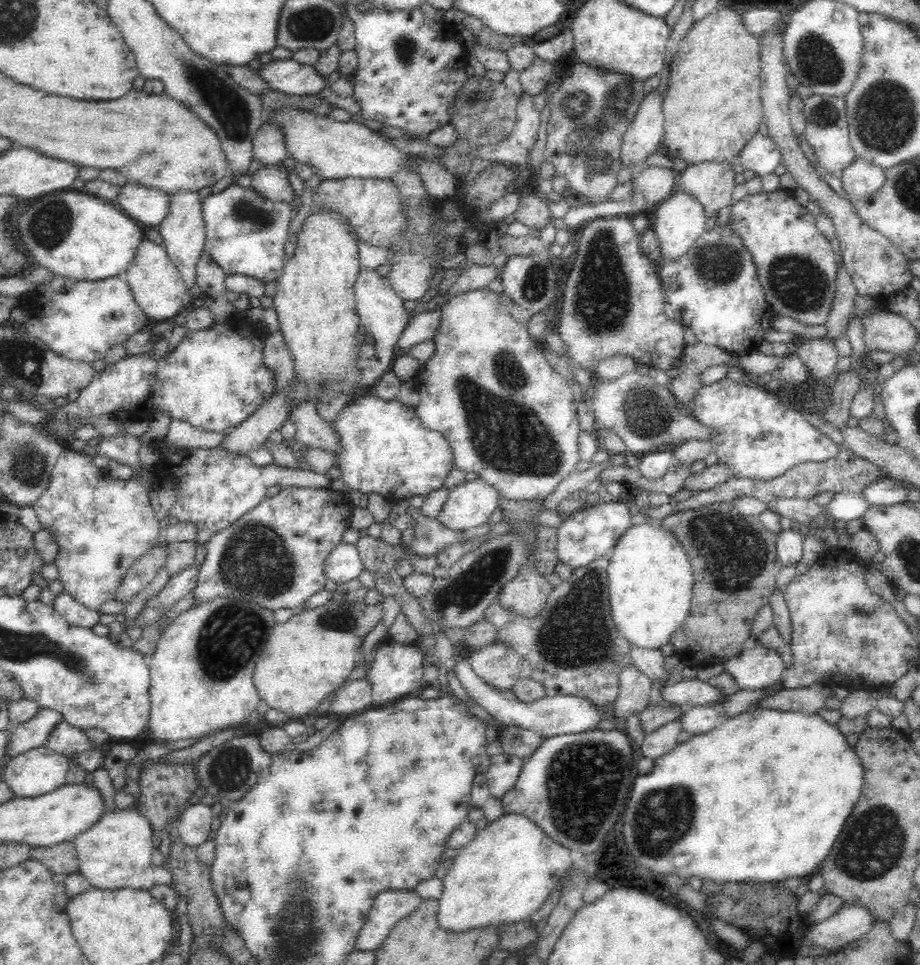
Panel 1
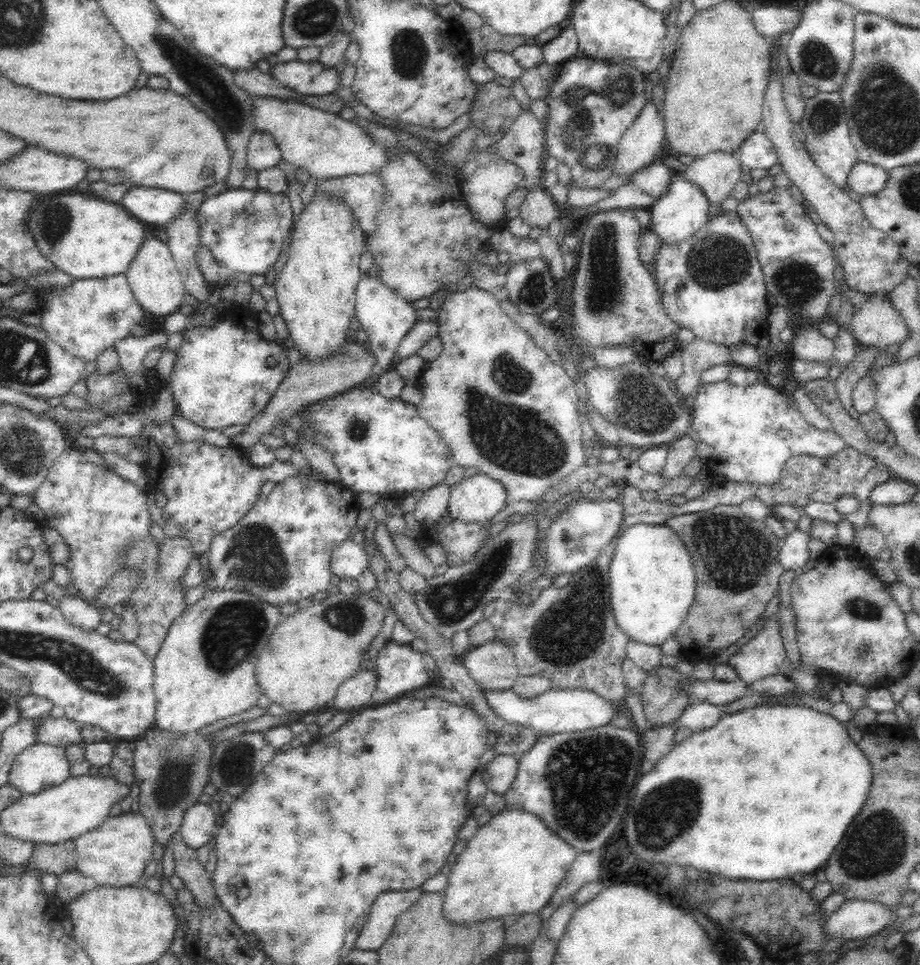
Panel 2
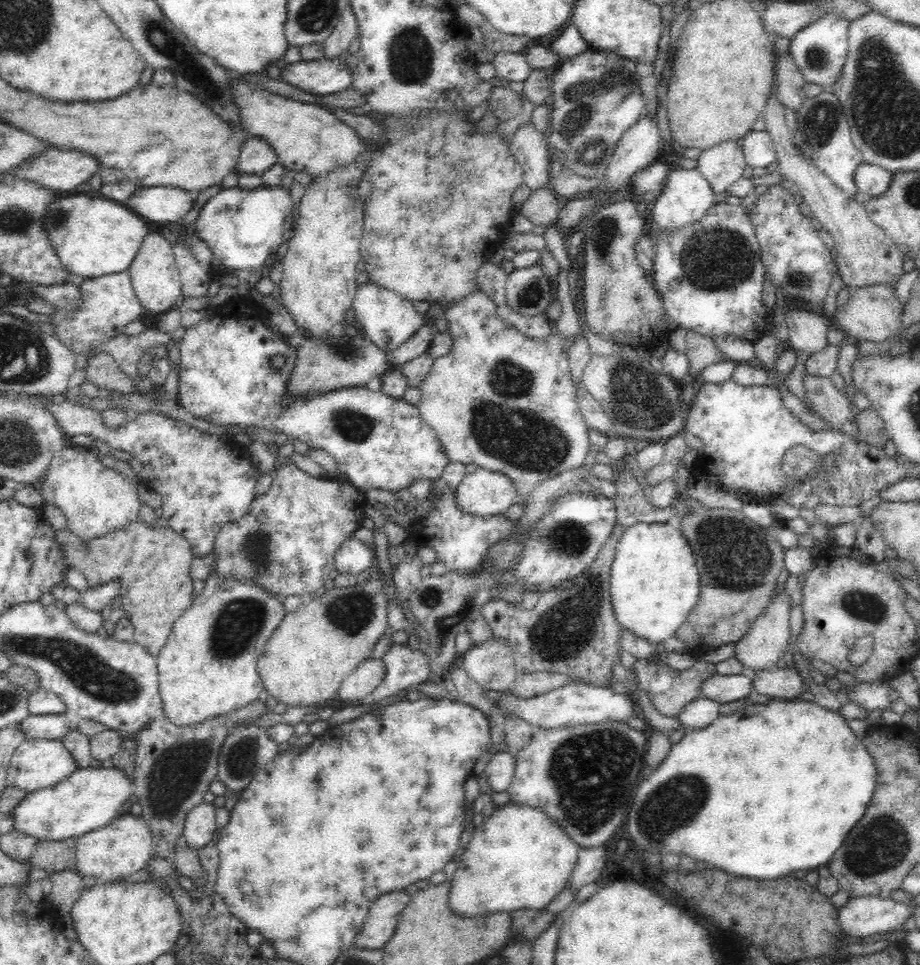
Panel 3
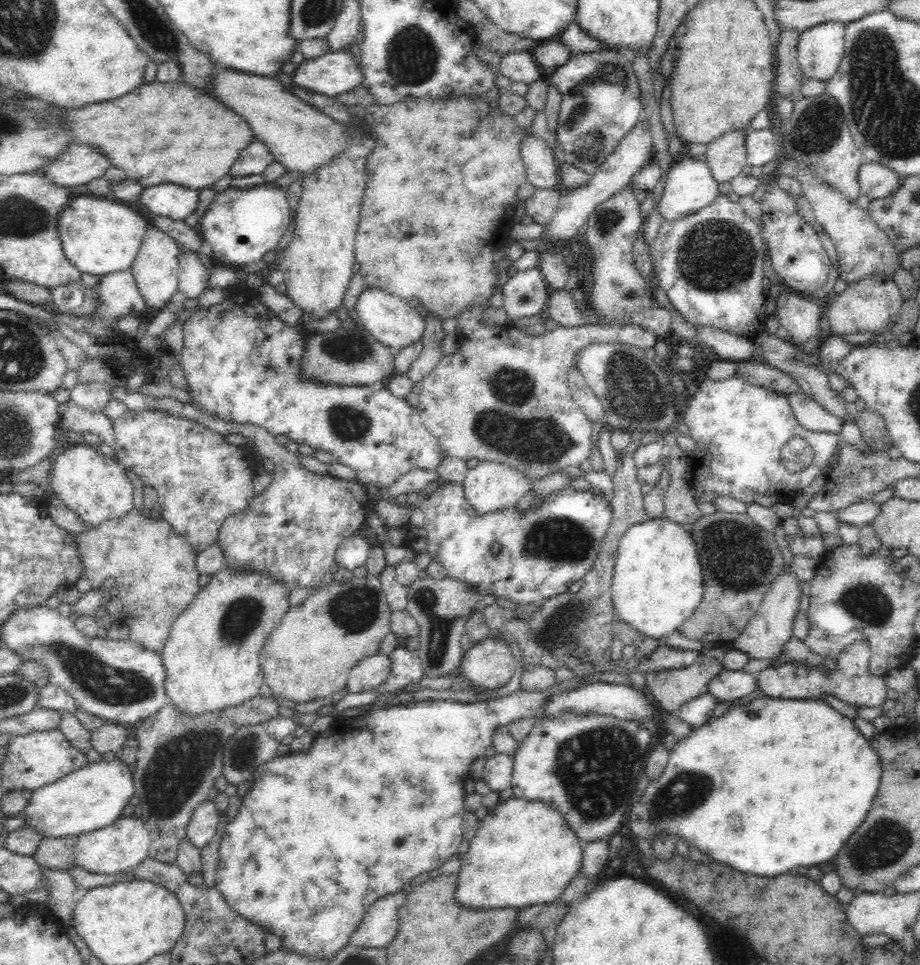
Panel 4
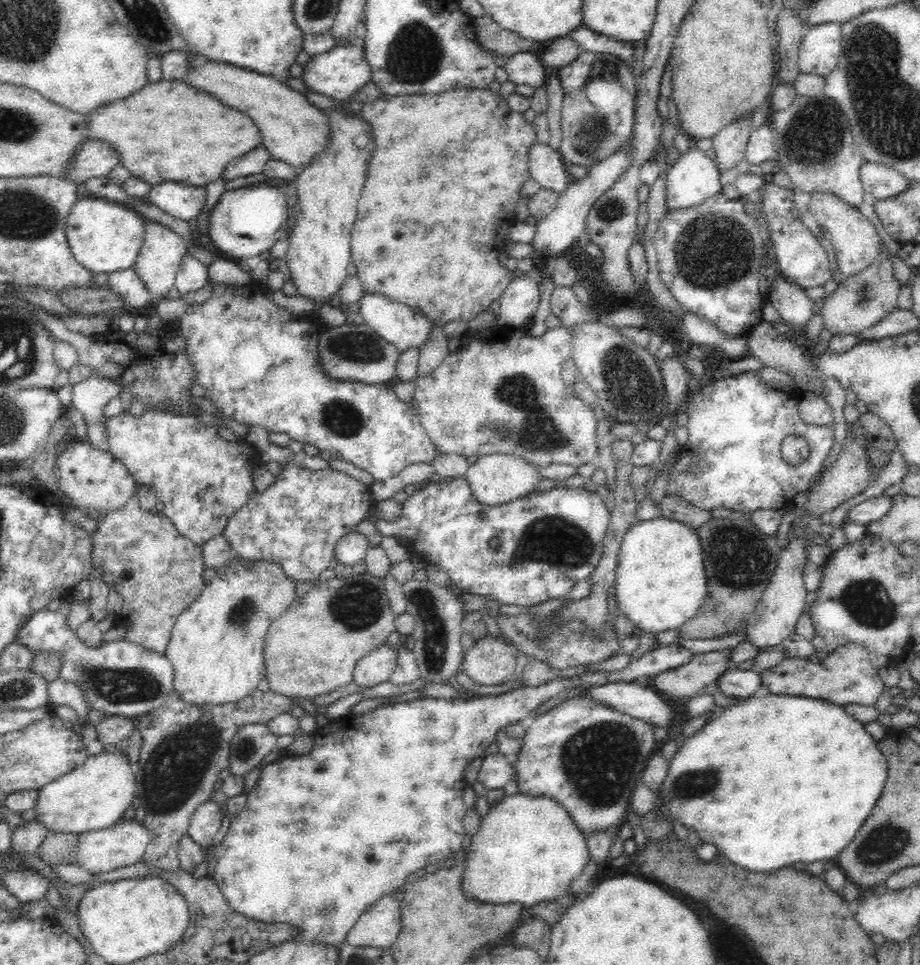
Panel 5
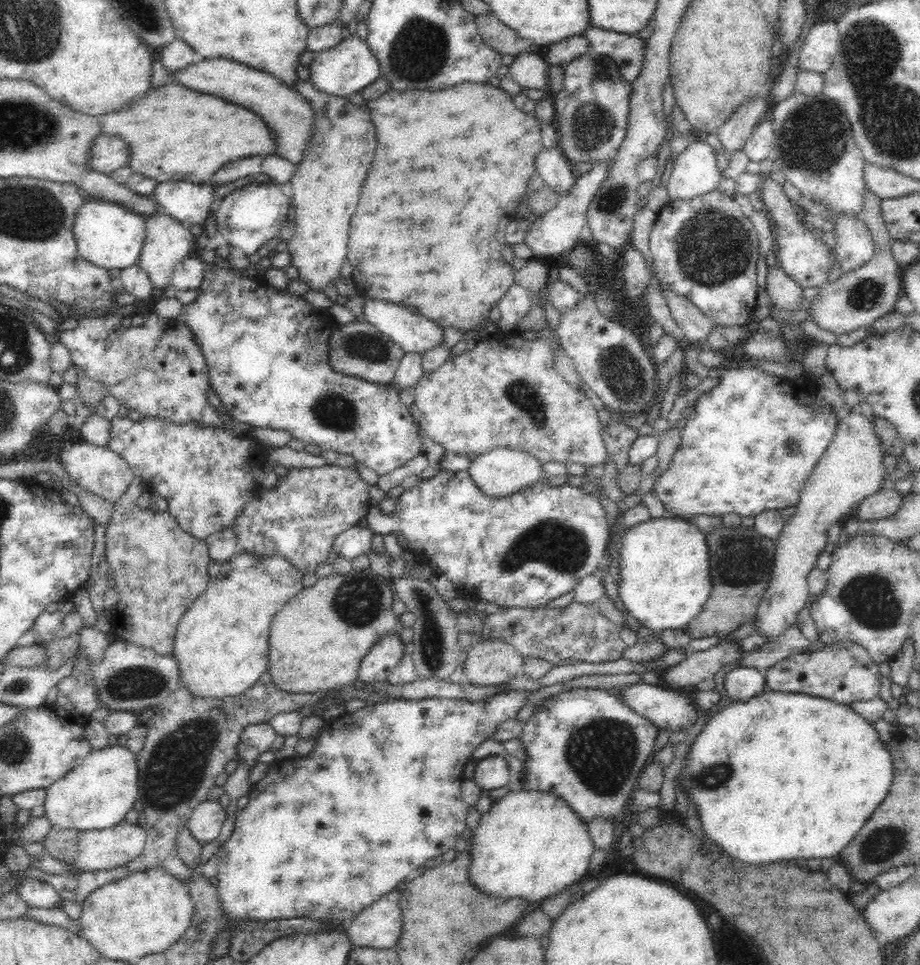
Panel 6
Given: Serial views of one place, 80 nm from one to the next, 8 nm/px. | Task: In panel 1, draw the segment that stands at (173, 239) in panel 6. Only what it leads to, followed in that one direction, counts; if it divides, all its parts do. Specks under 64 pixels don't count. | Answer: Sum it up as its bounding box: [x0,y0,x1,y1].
[123,238,191,321]

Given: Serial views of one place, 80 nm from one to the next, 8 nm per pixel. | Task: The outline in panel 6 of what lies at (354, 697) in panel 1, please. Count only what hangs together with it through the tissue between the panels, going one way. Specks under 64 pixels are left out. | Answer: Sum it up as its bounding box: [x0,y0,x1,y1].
[356,633,405,684]

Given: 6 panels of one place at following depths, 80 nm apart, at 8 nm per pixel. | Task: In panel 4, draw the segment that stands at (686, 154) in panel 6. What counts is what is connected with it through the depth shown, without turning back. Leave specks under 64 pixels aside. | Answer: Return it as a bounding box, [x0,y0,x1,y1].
[658,153,719,223]

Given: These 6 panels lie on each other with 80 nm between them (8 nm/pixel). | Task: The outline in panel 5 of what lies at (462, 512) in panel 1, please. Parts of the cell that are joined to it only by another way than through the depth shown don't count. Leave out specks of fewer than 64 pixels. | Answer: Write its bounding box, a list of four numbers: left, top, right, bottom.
[465,453,541,506]

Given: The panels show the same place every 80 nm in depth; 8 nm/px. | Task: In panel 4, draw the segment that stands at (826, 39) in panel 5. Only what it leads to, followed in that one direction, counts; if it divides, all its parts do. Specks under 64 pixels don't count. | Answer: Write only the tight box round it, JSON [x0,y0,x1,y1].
[796,20,845,83]

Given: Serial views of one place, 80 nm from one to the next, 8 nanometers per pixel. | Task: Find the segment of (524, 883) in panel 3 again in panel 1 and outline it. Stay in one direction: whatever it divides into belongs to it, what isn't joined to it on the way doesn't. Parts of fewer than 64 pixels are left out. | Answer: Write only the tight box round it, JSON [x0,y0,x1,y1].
[436,815,576,933]

